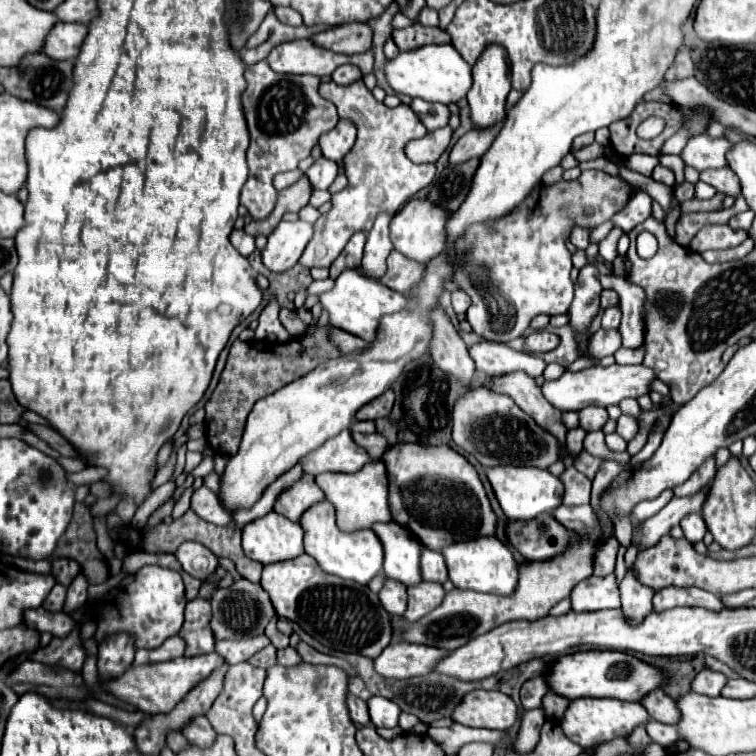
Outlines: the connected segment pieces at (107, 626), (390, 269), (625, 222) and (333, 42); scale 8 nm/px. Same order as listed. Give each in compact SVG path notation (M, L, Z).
M143 566L135 574L135 582L125 588L123 604L117 604L111 608L111 612L101 614L99 628L97 628L97 642L101 642L105 636L127 630L135 634L135 646L137 648L157 648L161 646L169 636L177 634L183 624L183 610L185 610L185 596L183 596L183 580L175 570L163 568L163 566Z
M393 250L387 258L387 272L379 278L379 282L401 294L407 294L409 286L413 282L417 282L417 278L421 278L421 274L423 274L423 264L409 262L409 260L405 260L403 254Z
M635 190L631 192L627 204L615 216L611 216L611 222L623 232L631 232L639 222L643 222L649 216L651 216L651 196L643 190Z
M361 22L341 24L311 36L311 42L337 54L361 54L371 48L371 28Z

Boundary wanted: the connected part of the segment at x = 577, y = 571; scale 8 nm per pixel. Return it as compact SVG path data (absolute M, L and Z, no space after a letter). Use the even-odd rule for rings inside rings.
M599 522L599 528L593 530L589 538L585 538L585 546L581 546L581 550L569 550L569 554L565 554L565 558L557 558L557 562L529 562L521 566L521 582L513 598L493 598L493 594L469 594L467 590L453 590L445 596L445 602L441 602L441 606L437 606L433 614L421 618L417 626L407 626L407 630L399 630L401 616L391 616L395 636L417 644L455 650L457 646L469 642L469 638L487 634L489 630L505 622L517 618L543 618L561 598L571 594L577 582L593 574L593 548L601 538L603 538L603 524Z

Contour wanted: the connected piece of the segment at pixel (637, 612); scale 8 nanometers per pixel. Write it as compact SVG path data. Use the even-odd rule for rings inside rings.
M629 568L621 580L621 602L625 614L629 614L629 618L645 618L645 614L653 608L653 594L655 590L639 582L637 572Z

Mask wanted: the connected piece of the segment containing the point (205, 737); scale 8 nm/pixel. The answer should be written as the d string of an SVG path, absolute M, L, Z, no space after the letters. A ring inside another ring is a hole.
M195 716L195 718L191 718L191 720L181 728L181 734L183 734L191 744L195 744L195 746L209 746L209 742L213 740L213 736L217 736L205 716Z

